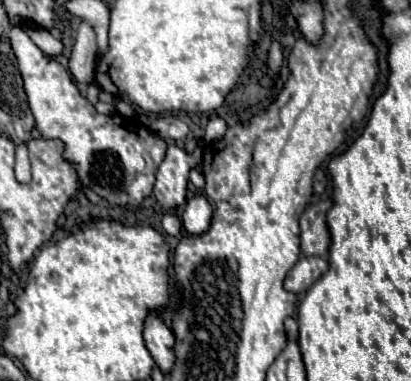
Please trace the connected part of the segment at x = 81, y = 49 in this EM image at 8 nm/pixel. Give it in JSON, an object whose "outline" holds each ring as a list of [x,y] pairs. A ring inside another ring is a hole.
{"outline":[[[83,21],[77,31],[73,53],[69,57],[69,71],[77,81],[85,81],[85,83],[91,81],[95,71],[95,53],[97,53],[95,29],[91,23]]]}

